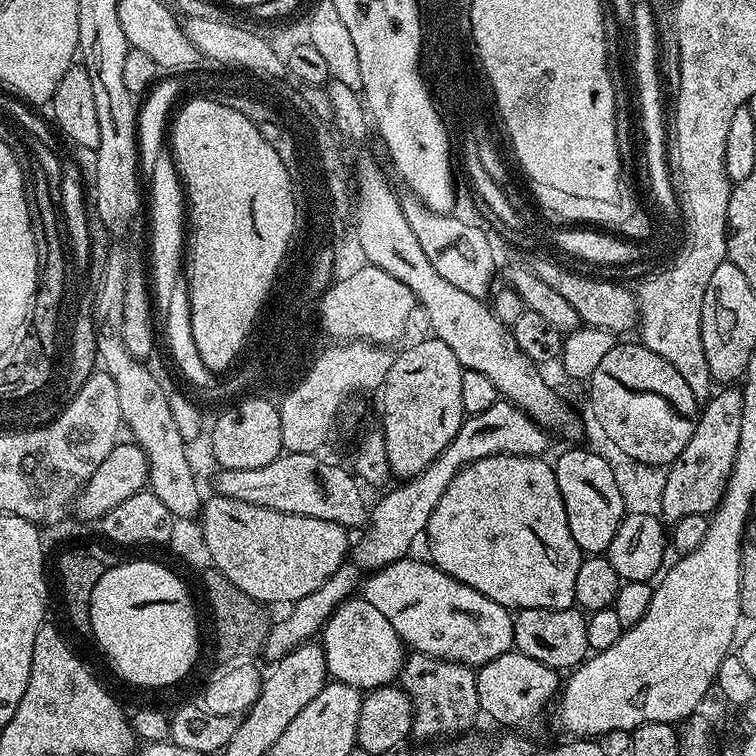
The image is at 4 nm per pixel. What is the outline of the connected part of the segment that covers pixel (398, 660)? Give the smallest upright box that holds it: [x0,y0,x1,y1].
[322,598,406,690]

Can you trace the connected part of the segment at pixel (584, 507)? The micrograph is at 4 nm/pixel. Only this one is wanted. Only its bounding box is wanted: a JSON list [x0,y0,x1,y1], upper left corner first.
[554,446,625,553]

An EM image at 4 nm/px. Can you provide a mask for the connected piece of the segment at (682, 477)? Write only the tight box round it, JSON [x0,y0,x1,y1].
[659,386,743,525]

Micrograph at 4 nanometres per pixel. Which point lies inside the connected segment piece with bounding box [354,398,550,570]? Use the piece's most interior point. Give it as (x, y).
(401, 516)

